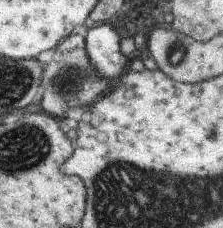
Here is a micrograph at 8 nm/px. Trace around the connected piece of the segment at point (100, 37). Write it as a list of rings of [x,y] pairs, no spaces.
[[[89,24],[84,38],[84,51],[94,72],[111,84],[120,76],[130,57],[119,52],[119,36],[109,24]]]

